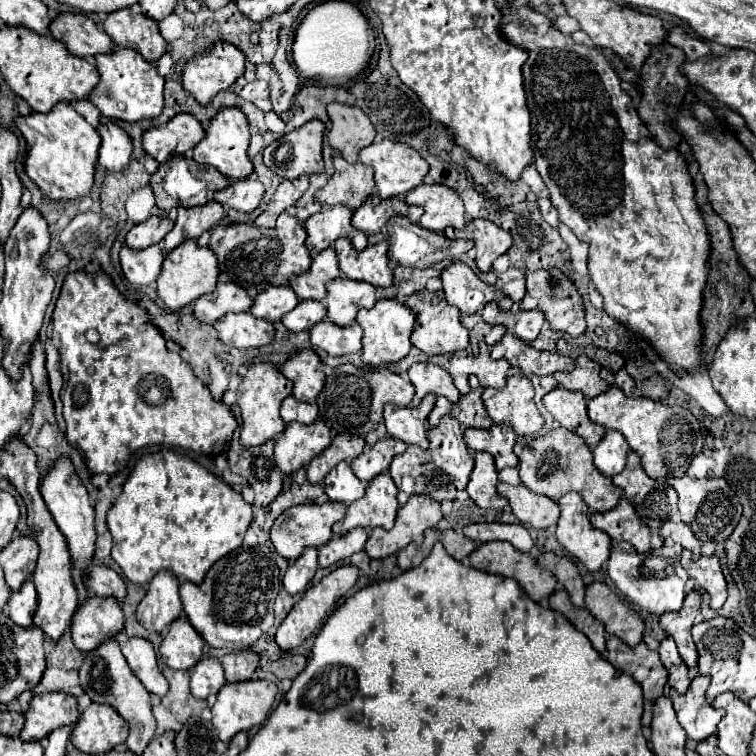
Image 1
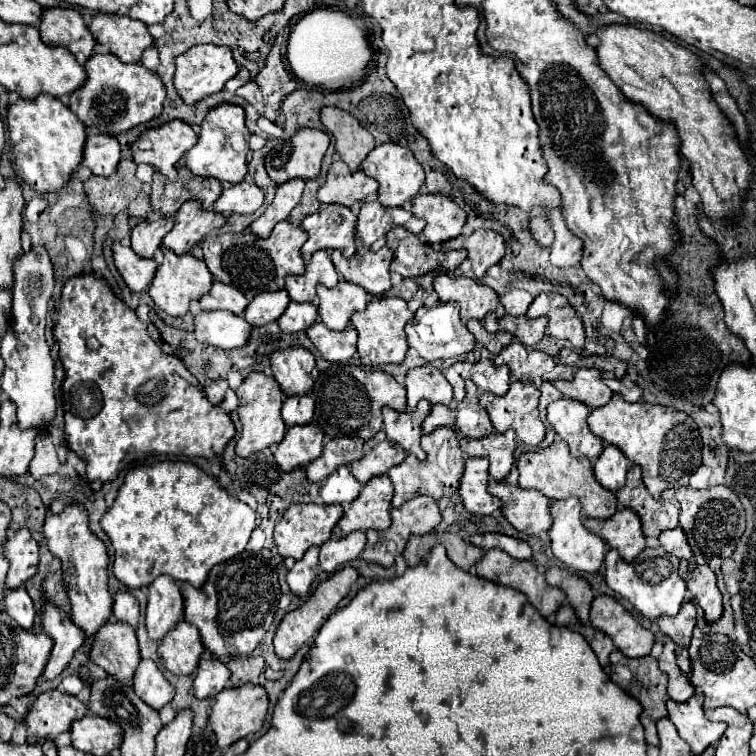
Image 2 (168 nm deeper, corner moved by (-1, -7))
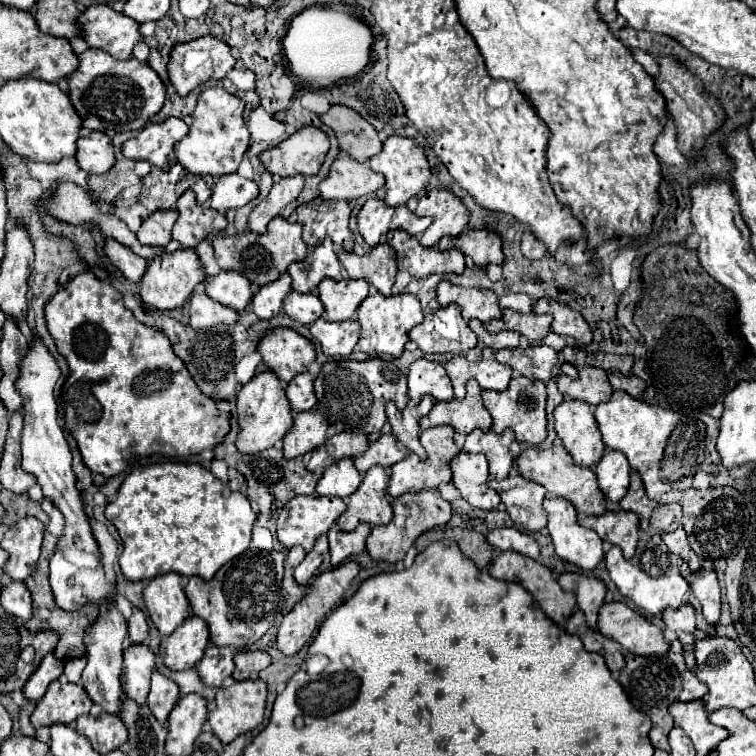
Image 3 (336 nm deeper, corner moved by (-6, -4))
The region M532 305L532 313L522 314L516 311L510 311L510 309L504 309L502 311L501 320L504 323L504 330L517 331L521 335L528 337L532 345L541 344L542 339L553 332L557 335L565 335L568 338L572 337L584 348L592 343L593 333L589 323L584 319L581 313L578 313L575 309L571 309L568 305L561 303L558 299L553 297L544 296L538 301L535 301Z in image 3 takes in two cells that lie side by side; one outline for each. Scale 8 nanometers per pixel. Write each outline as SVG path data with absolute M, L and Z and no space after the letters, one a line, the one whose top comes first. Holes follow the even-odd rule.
M547 296L538 299L533 304L533 313L552 315L551 332L568 338L572 337L584 348L592 343L593 333L590 325L575 309L571 309L558 299Z
M505 308L501 320L504 323L504 330L517 331L528 337L532 345L537 345L541 344L542 339L551 332L553 318L550 314L532 312L524 315Z

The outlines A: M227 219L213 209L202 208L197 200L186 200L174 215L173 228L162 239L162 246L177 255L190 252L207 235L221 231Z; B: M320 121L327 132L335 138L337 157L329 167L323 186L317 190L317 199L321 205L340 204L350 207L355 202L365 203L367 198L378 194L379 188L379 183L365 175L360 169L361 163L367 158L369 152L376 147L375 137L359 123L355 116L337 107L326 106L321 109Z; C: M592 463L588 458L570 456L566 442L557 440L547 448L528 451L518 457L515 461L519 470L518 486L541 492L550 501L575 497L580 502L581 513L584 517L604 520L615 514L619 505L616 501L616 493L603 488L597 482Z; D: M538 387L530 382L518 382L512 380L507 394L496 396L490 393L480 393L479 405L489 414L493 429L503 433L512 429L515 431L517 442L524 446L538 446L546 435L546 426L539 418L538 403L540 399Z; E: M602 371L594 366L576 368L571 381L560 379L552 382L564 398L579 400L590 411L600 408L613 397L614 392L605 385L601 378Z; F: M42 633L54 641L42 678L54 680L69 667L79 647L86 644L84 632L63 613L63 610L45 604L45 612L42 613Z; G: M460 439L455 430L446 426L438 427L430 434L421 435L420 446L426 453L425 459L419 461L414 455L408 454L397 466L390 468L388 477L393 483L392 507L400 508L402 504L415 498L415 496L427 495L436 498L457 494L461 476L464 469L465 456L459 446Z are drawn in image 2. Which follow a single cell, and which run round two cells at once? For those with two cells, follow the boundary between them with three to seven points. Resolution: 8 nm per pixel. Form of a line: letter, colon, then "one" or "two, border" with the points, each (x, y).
A: one
B: two, border (336, 157), (352, 170), (359, 169)
C: one
D: one
E: one
F: one
G: one

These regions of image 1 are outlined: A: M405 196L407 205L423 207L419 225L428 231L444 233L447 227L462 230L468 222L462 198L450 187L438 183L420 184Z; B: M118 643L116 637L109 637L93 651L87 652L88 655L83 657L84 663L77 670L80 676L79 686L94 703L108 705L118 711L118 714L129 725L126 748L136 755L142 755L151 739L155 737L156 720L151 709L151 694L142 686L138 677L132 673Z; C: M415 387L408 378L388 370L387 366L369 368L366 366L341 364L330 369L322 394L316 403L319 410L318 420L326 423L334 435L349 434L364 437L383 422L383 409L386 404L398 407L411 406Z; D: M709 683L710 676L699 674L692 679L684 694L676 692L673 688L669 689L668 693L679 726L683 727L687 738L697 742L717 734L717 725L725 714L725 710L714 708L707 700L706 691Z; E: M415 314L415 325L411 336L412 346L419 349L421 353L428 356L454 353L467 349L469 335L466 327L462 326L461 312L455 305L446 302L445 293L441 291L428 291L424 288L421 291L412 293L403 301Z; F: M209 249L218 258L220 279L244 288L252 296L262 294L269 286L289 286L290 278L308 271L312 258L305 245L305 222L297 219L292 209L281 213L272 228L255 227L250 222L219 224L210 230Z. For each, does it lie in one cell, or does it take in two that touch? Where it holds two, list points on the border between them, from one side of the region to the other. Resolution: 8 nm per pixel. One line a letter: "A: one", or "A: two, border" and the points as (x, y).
A: one
B: one
C: one
D: one
E: one
F: one

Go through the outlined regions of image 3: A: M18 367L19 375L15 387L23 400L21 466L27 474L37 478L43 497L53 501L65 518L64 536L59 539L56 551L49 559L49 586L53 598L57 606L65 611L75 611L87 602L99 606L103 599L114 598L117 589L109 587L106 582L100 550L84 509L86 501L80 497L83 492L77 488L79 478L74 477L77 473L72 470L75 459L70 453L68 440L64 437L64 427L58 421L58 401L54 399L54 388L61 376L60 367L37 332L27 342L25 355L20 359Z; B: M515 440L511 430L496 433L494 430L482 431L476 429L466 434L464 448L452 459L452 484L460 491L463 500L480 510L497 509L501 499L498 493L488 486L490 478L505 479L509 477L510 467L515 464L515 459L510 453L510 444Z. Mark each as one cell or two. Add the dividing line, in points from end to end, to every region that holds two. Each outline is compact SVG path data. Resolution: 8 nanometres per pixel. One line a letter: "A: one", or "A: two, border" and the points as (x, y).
A: one
B: two, border (463, 449), (468, 453), (482, 453), (484, 455), (488, 463), (488, 475), (490, 477)

